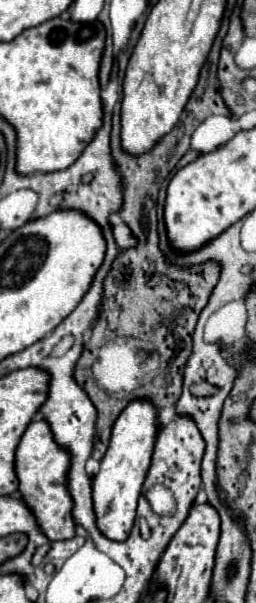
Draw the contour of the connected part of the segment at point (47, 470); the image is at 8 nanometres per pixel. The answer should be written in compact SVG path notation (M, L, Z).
M38 419L28 425L18 447L16 447L16 473L20 481L20 491L28 507L32 507L44 535L52 541L72 539L76 535L76 521L72 515L74 501L70 491L66 489L66 477L70 471L72 453L58 445L48 421Z

